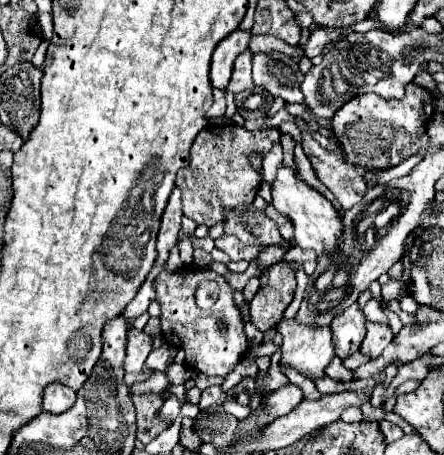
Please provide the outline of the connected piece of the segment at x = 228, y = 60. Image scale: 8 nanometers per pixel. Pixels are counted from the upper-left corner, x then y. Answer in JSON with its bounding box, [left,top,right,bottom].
[210,30,252,90]

